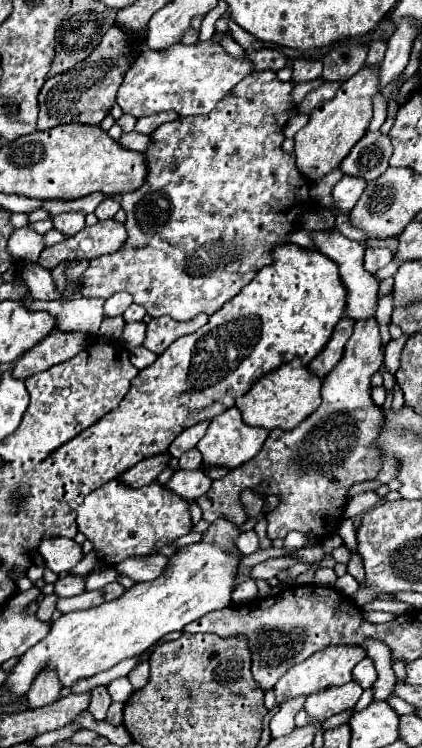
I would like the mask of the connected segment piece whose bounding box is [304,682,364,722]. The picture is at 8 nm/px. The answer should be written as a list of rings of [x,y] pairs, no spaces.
[[[348,682],[348,684],[336,686],[336,688],[326,688],[318,694],[312,694],[310,698],[306,698],[304,710],[312,720],[324,722],[326,718],[330,718],[334,714],[354,708],[354,704],[362,696],[362,692],[364,690],[356,682]]]

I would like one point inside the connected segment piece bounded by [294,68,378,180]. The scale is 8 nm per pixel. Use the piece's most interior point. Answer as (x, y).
(334, 126)

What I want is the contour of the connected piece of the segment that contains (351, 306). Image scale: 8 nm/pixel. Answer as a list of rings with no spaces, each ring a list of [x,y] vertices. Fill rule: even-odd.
[[[338,230],[332,232],[314,232],[316,238],[316,248],[326,254],[330,260],[334,260],[340,268],[340,276],[344,280],[344,286],[348,290],[348,300],[346,300],[346,316],[354,320],[370,318],[376,312],[378,306],[378,280],[364,270],[364,244],[354,242],[344,238]]]

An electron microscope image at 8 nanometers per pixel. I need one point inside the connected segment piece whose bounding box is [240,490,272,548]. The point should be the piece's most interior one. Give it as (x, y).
(253, 503)

